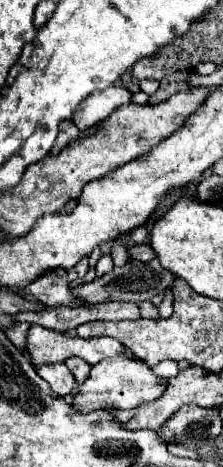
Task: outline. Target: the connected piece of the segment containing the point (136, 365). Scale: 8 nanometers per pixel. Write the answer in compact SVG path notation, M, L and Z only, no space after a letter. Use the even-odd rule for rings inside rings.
M115 356L91 366L87 380L81 384L81 392L73 396L73 408L75 412L81 412L81 414L89 414L105 408L131 410L139 406L139 402L143 400L155 400L157 396L161 396L163 388L165 388L165 378L153 376L145 362L131 360L127 356Z

